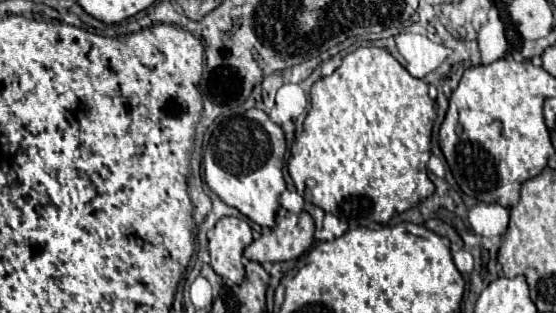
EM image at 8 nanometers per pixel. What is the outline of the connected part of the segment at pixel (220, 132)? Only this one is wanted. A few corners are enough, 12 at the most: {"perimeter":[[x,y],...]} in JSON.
{"perimeter":[[263,110],[225,118],[203,154],[207,186],[273,226],[283,130]]}

